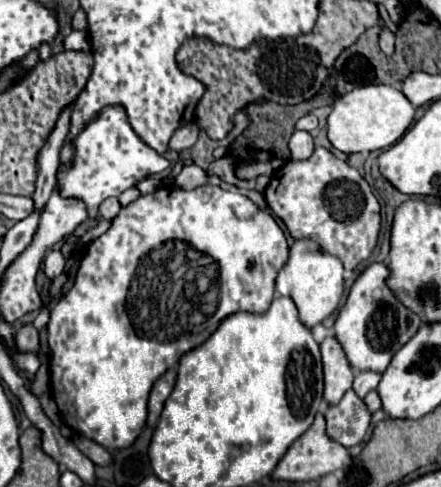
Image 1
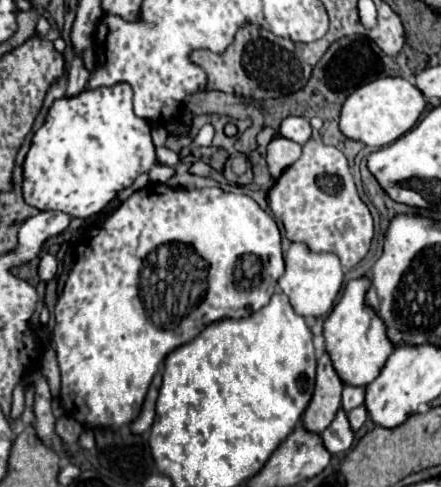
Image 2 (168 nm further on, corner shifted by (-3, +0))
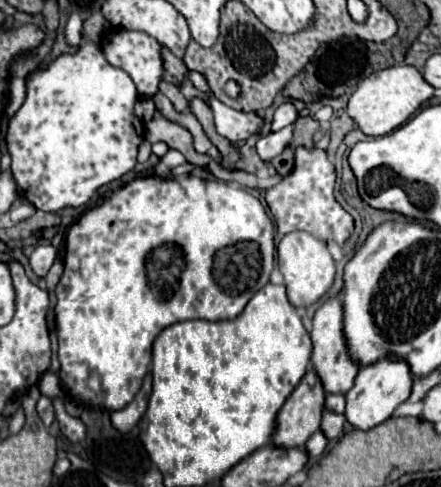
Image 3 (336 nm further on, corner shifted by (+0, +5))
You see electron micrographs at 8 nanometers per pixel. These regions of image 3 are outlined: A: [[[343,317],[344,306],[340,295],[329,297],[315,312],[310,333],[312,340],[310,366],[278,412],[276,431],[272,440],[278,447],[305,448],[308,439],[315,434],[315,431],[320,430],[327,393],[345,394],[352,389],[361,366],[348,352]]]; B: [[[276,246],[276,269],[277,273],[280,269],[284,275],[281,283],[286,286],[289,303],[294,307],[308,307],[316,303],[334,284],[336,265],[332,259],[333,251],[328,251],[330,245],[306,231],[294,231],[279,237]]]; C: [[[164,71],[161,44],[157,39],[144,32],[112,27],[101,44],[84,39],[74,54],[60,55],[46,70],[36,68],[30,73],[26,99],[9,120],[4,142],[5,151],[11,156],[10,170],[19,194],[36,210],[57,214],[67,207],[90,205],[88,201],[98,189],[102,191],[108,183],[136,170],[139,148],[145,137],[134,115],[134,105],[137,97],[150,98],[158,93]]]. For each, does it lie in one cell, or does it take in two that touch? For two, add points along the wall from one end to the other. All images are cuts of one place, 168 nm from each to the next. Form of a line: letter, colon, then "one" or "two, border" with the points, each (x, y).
A: two, border (310, 365), (321, 380), (326, 394)
B: one
C: two, border (101, 44), (103, 56), (129, 76), (138, 96)

